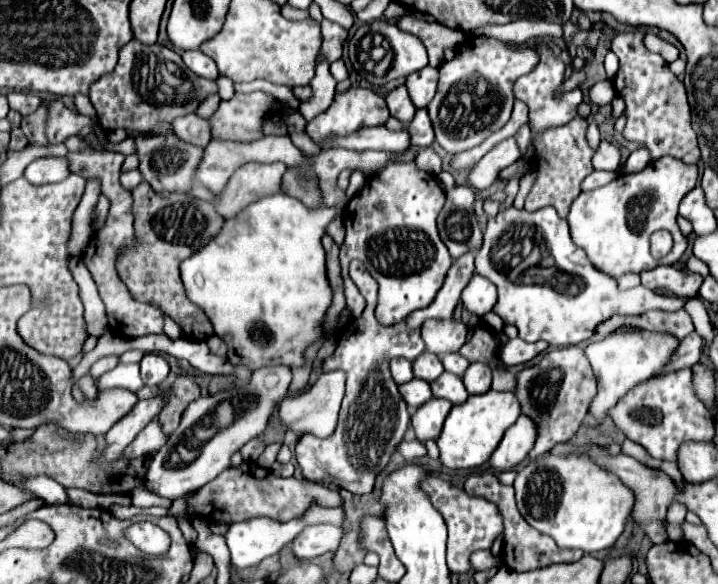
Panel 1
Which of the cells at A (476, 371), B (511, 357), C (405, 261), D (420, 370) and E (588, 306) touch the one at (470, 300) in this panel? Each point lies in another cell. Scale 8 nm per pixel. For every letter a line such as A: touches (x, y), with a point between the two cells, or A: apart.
A: apart
B: apart
C: apart
D: apart
E: touches (493, 283)

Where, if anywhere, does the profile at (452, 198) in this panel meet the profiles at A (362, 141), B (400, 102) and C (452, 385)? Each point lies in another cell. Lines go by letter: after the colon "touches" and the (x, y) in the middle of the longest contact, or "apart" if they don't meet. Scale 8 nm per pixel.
A: apart
B: apart
C: apart

